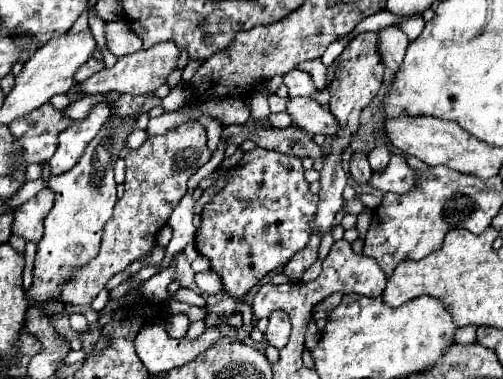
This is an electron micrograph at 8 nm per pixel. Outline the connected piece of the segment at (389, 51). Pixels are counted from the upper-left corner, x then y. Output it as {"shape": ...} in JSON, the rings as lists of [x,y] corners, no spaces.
{"shape":[[[386,26],[378,32],[378,54],[384,66],[392,68],[394,72],[400,68],[404,60],[406,46],[408,46],[408,36],[398,26]]]}

